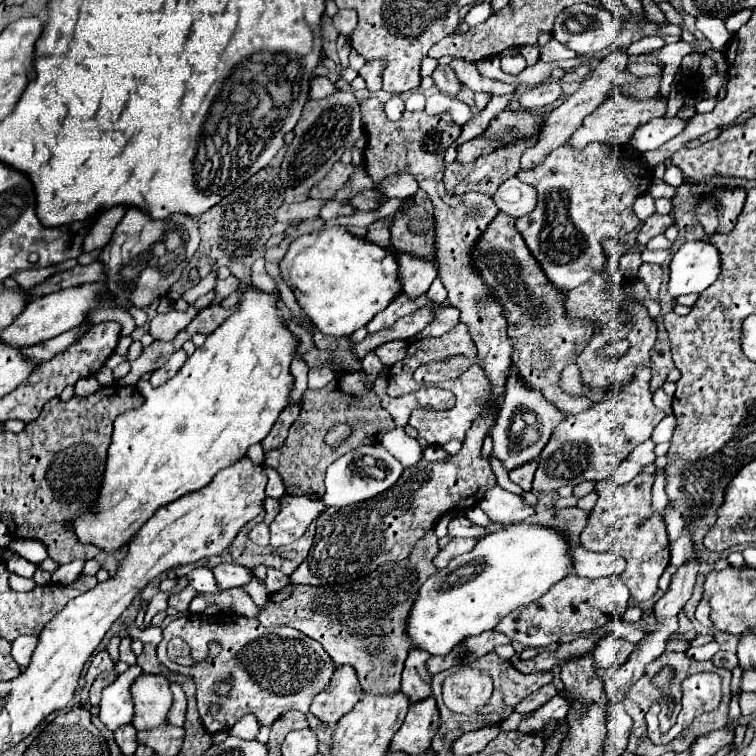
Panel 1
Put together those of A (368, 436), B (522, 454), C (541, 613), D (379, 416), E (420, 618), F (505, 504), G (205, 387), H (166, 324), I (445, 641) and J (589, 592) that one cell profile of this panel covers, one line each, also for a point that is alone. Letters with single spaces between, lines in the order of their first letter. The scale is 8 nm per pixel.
A D
B
C J
E I
F
G
H

